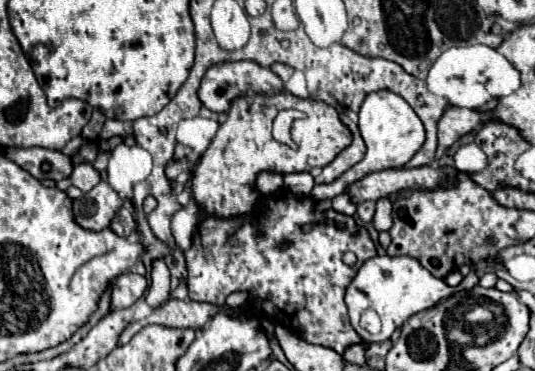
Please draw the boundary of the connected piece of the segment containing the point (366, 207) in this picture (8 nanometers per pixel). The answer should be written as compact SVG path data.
M361 202L357 206L357 216L363 220L363 222L371 222L373 216L375 216L375 202Z

